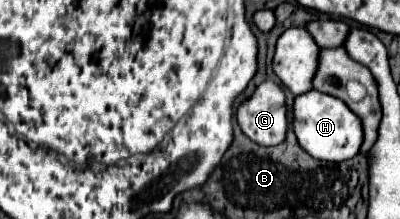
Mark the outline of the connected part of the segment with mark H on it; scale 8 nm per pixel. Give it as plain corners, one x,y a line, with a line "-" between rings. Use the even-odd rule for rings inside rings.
306,91
294,97
292,113
296,119
294,135
300,147
314,159
346,161
358,153
362,145
362,125
360,119
340,99
334,99
332,95
324,95
320,91

